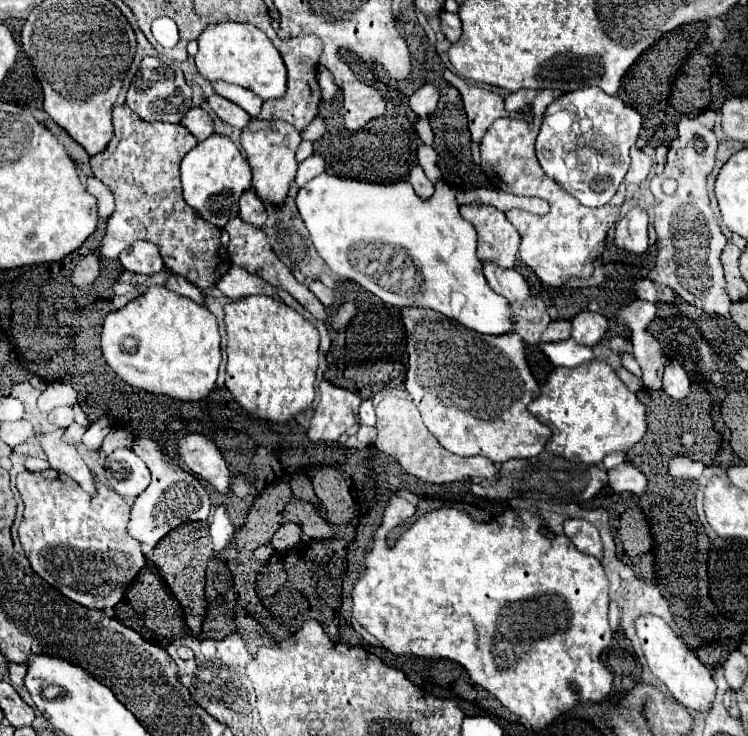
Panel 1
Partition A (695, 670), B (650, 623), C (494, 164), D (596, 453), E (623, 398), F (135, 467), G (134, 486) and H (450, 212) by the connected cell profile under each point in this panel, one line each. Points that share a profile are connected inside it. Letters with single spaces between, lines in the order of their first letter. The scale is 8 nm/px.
A B
C
D E
F G
H

